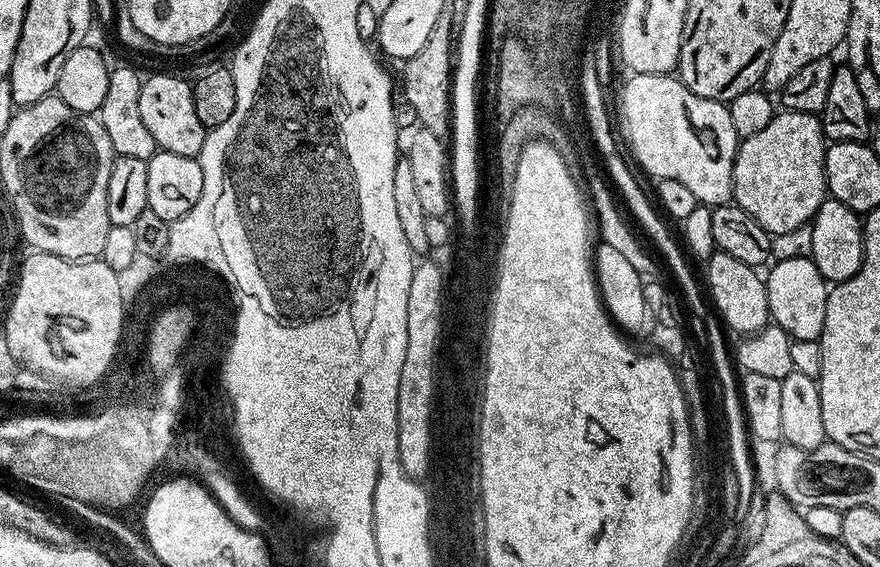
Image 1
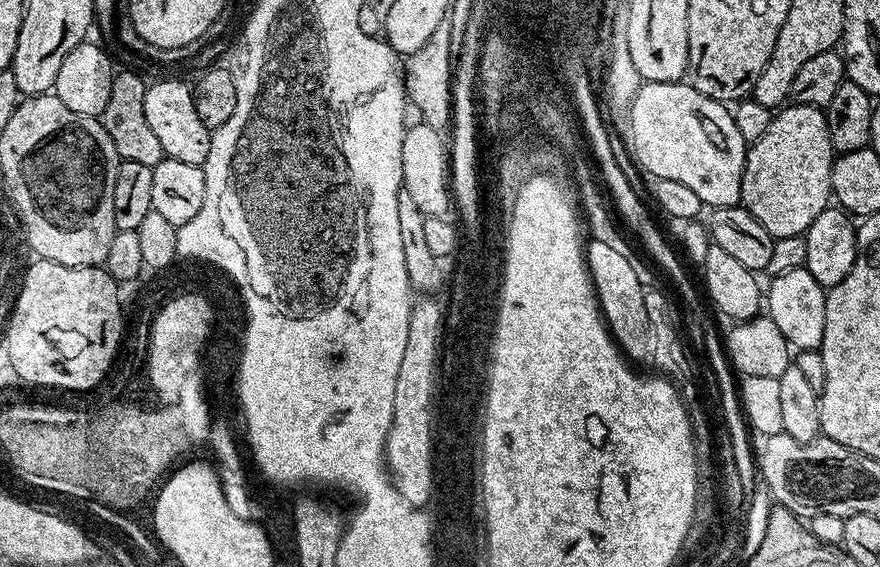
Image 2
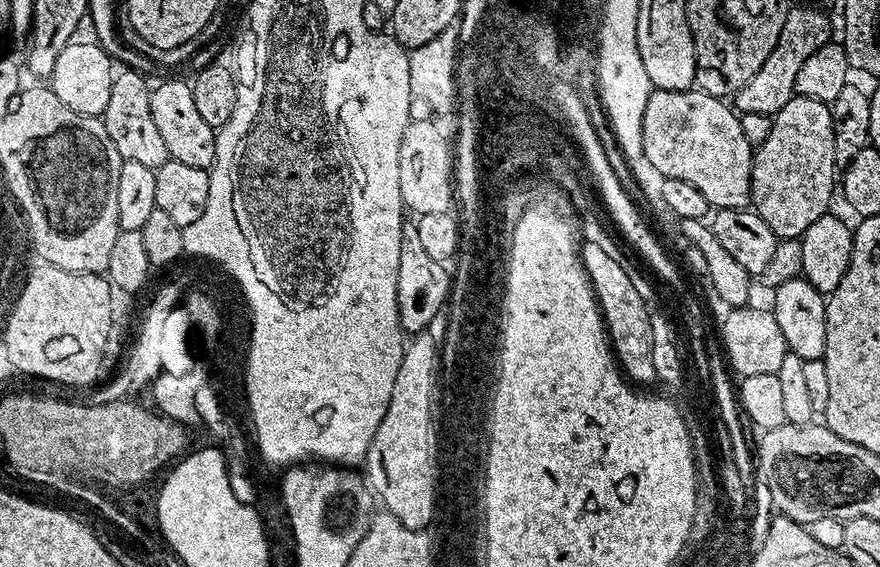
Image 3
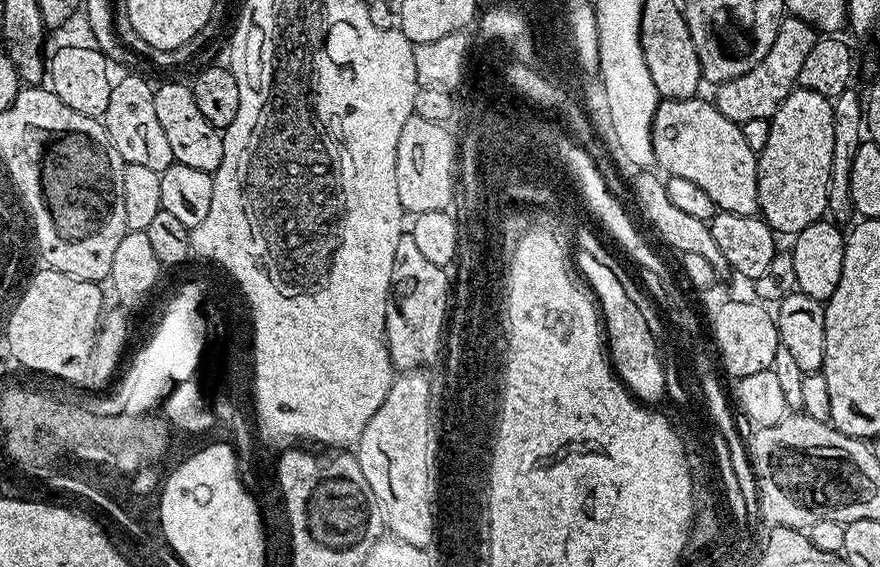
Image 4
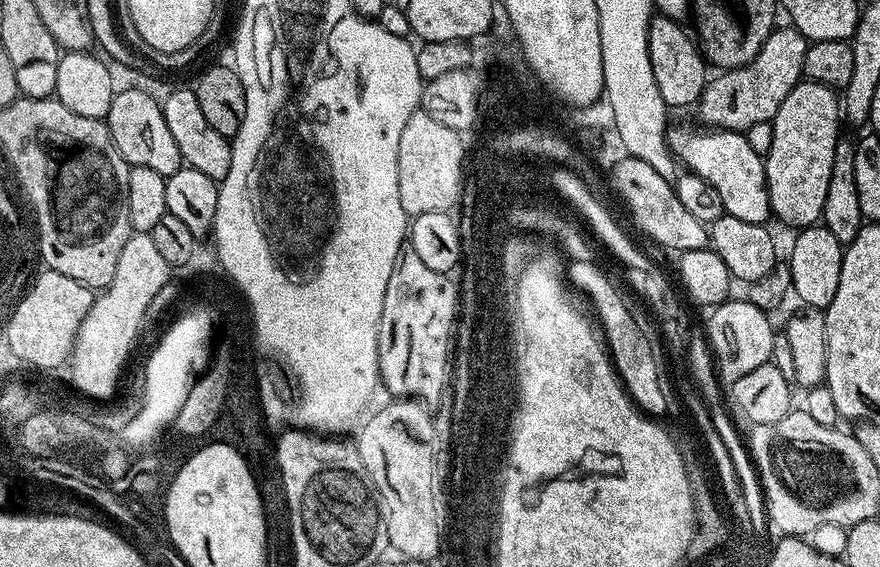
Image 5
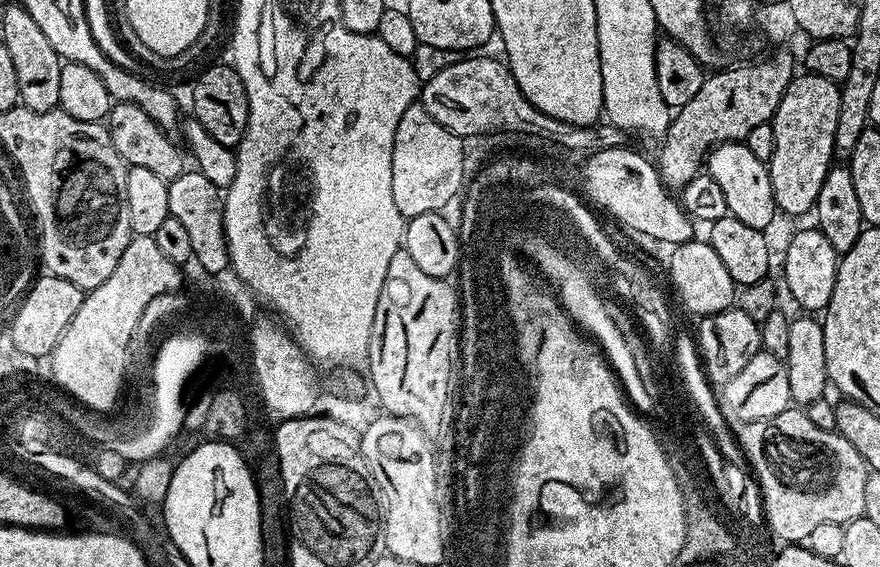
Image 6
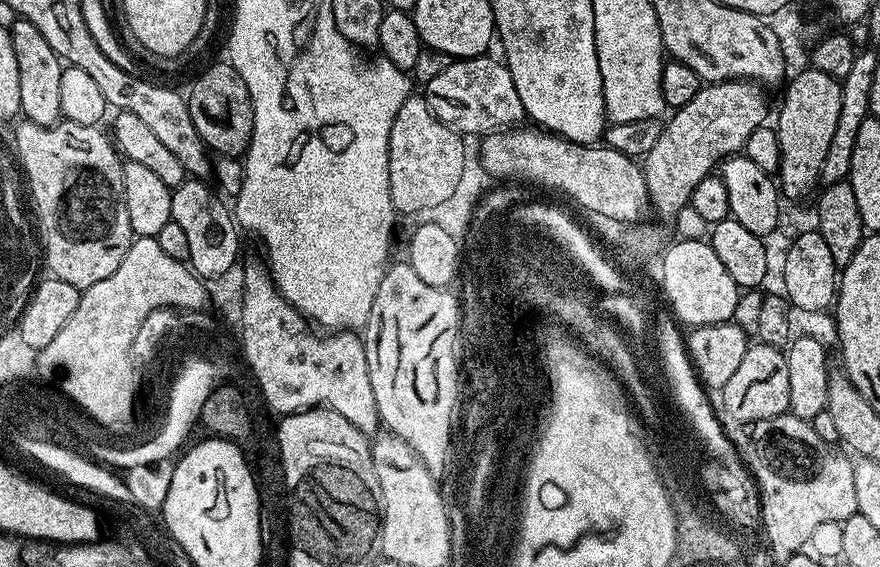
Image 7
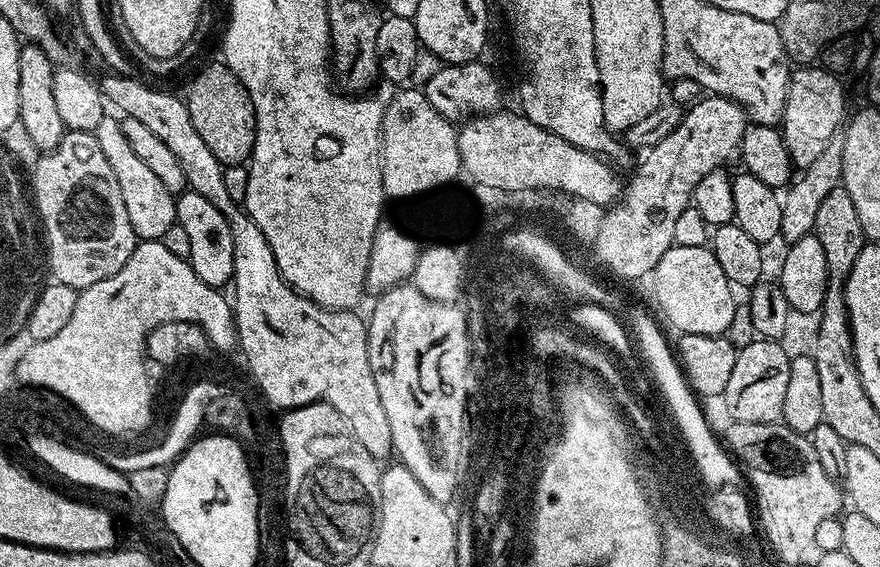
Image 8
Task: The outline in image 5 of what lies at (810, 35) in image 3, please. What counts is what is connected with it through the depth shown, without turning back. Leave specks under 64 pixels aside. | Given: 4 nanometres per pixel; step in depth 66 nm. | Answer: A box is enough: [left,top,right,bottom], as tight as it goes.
[698,26,810,133]

